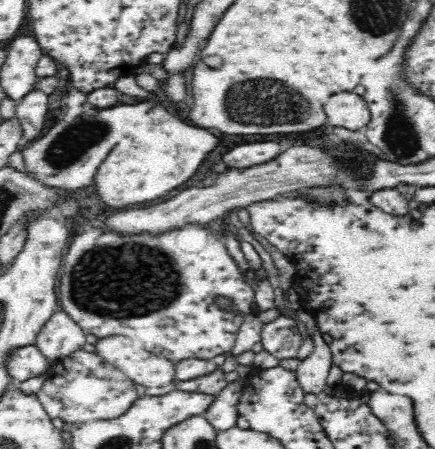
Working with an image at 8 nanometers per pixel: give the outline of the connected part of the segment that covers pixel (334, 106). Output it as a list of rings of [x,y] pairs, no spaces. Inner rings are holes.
[[[354,92],[336,94],[324,110],[330,126],[350,131],[364,130],[371,118],[366,100]]]

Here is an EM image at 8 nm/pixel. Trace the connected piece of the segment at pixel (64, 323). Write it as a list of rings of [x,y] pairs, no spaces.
[[[62,309],[58,310],[46,322],[45,329],[37,337],[35,345],[51,365],[70,354],[82,350],[86,341],[86,332]]]

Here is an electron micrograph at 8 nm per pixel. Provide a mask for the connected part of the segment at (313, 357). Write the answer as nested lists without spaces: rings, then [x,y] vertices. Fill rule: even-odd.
[[[316,327],[314,330],[314,352],[308,358],[301,360],[294,372],[299,385],[305,394],[320,395],[327,386],[327,376],[332,368],[331,349],[322,339],[322,332]]]

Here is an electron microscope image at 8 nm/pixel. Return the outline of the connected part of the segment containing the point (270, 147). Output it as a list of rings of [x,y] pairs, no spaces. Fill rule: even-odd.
[[[244,142],[224,153],[222,162],[228,169],[248,168],[276,158],[283,150],[281,142]]]

